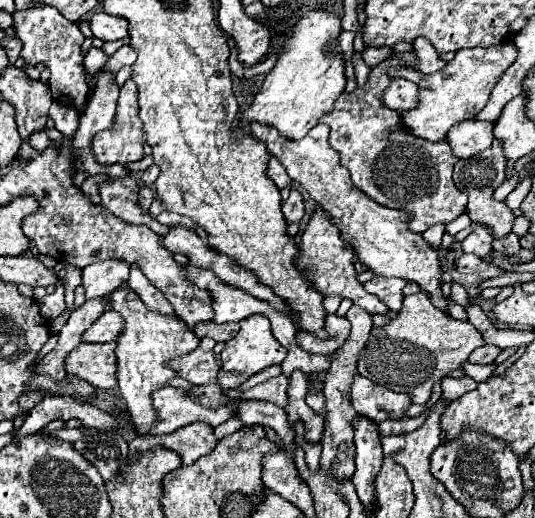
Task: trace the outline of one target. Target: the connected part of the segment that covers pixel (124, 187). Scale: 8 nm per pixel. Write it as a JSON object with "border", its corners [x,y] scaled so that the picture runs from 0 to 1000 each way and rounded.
{"border":[[[249,340],[193,351],[185,355],[185,375],[189,375],[189,394],[215,413],[219,421],[241,429],[241,432],[271,432],[293,452],[312,452],[316,436],[293,429],[271,402],[260,398],[260,355]]]}

